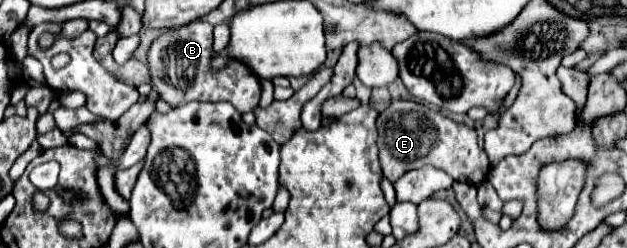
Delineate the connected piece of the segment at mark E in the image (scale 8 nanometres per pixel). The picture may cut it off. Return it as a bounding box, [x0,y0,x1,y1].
[377,102,489,186]

